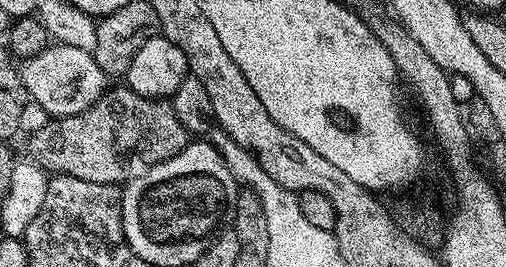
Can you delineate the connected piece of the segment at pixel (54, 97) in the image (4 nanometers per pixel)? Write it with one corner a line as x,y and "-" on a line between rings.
50,44
43,52
24,59
19,69
30,99
38,101
53,118
81,114
98,102
107,89
107,75
103,68
99,68
92,53
83,48

